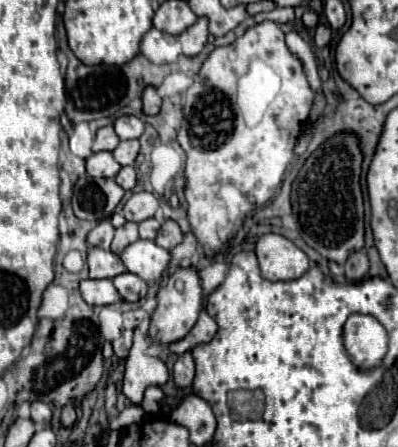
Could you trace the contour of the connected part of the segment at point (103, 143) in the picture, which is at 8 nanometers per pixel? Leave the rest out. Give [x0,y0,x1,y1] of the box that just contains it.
[92,125,120,153]

